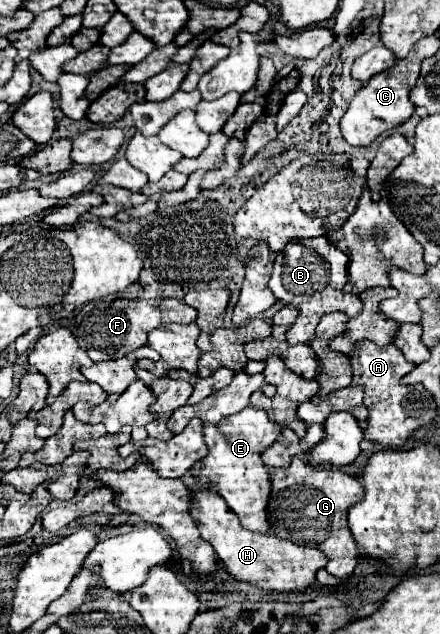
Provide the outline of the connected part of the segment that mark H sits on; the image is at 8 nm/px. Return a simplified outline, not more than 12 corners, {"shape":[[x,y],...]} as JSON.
{"shape":[[192,489],[200,535],[236,581],[302,593],[322,551],[240,525],[216,493]]}

